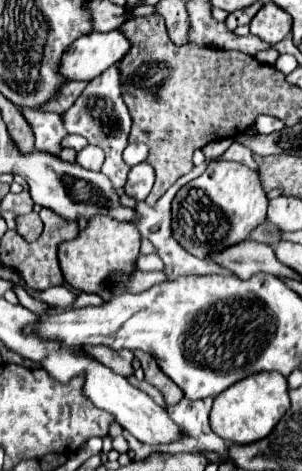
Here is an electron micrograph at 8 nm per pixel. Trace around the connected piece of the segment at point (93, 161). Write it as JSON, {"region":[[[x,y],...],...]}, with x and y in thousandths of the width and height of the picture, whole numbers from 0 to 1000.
{"region":[[[285,310],[278,318],[258,323],[252,344],[265,352],[278,352],[285,361],[331,361],[338,348],[344,348],[344,323],[318,310]]]}

